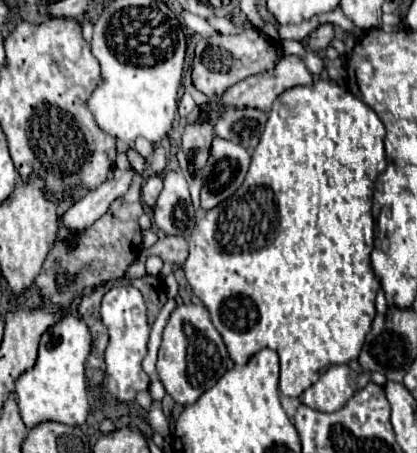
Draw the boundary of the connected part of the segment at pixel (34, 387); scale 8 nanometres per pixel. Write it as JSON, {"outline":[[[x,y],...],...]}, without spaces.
{"outline":[[[66,315],[52,325],[40,339],[38,359],[30,371],[16,379],[16,397],[22,421],[28,429],[42,421],[58,421],[64,425],[82,425],[88,415],[86,375],[84,363],[90,353],[92,337],[86,323],[78,317]]]}

